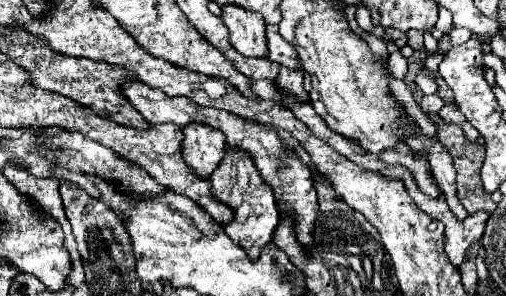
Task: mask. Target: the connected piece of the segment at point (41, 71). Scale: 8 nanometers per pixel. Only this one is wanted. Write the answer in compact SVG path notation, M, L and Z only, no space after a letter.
M40 46L36 52L36 62L28 64L26 70L30 72L30 84L44 88L48 92L62 94L86 108L92 108L96 114L106 116L114 122L134 126L134 128L148 128L148 122L132 108L132 104L120 94L120 84L126 80L134 80L132 72L126 72L120 66L112 66L106 62L96 62L90 58L76 58L76 56L64 56L62 52L52 50L50 46Z

